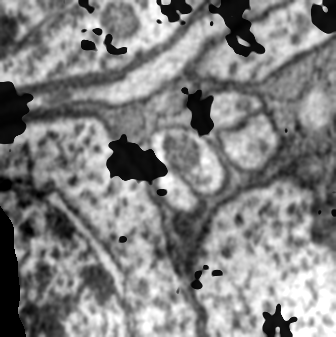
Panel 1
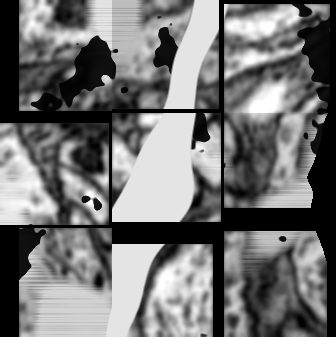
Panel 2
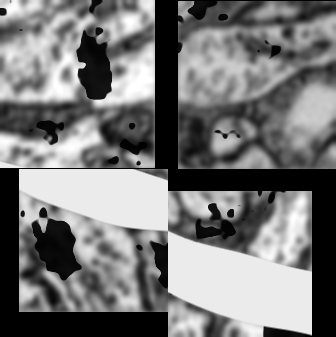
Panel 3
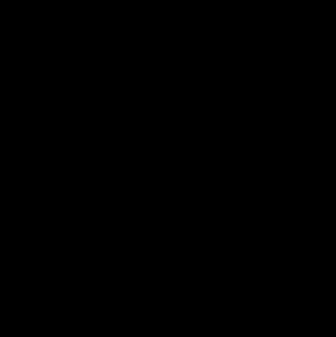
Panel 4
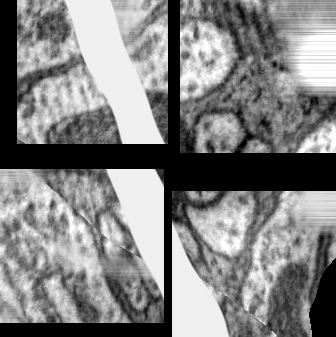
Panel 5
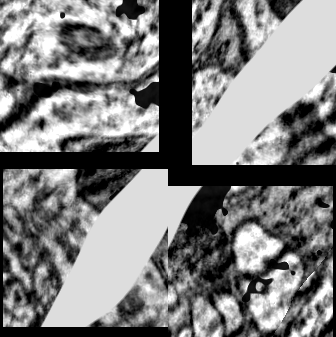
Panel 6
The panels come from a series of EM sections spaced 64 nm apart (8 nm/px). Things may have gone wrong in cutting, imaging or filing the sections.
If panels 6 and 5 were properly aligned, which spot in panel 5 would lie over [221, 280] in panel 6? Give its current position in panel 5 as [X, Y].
[180, 219]

